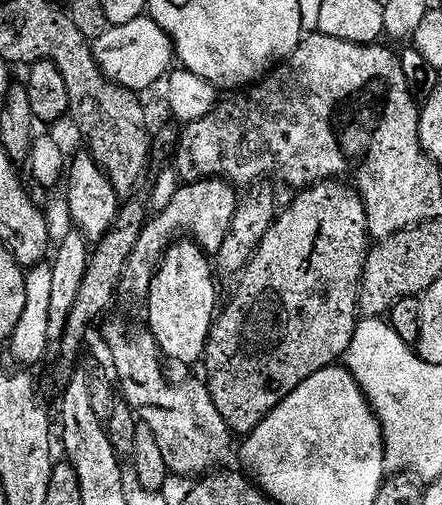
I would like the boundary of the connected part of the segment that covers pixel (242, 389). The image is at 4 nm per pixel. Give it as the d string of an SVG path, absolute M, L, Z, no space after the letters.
M323 179L321 183L299 190L295 195L298 196L291 201L290 208L287 211L285 208L268 229L264 241L258 246L258 252L254 254L254 260L248 264L245 271L241 272L240 278L237 280L237 282L239 281L238 288L235 289L230 304L226 309L224 307L217 316L214 326L210 328L210 340L206 342L205 382L210 388L210 396L216 409L220 409L220 417L224 417L231 432L238 437L245 437L257 429L260 421L264 421L264 417L268 417L268 413L272 413L272 409L276 409L276 405L280 405L280 401L284 401L284 397L288 397L300 385L304 385L304 381L308 381L308 377L320 373L326 367L335 366L345 356L348 345L356 342L356 332L360 322L358 299L361 297L366 258L372 248L368 213L365 212L362 197L349 182L337 179Z

